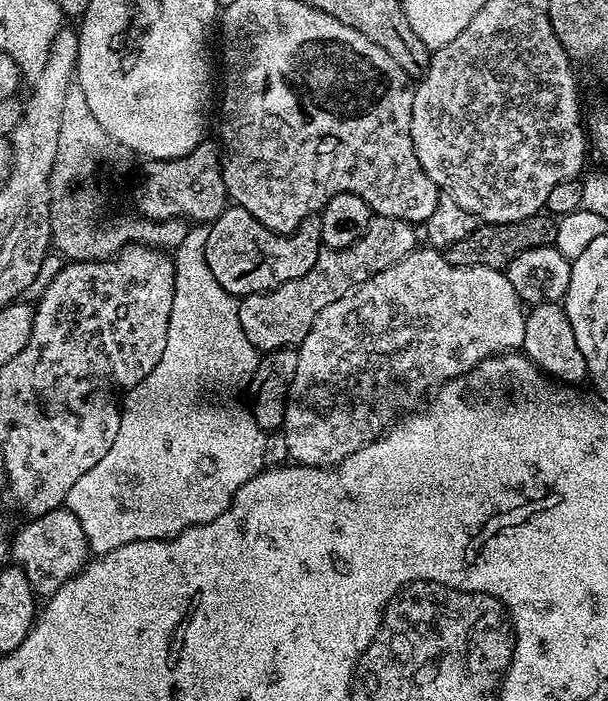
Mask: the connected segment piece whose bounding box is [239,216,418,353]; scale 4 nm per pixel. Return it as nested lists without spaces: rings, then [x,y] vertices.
[[[376,216],[368,223],[362,238],[349,248],[321,247],[314,266],[310,266],[302,278],[279,284],[271,292],[250,294],[239,301],[240,321],[246,338],[261,353],[298,346],[306,338],[314,318],[318,318],[318,314],[326,310],[330,302],[338,302],[338,298],[374,274],[394,266],[394,262],[402,259],[407,252],[415,252],[418,247],[416,232],[417,229],[404,220]]]

